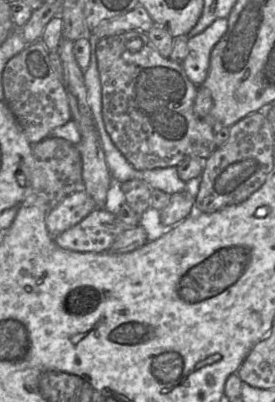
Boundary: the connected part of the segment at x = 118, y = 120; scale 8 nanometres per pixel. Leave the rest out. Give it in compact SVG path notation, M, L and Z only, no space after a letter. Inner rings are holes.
M142 30L137 31L140 31L141 33L135 31L125 31L122 33L104 37L102 39L99 39L96 45L97 67L102 89L102 117L106 132L109 134L112 142L117 147L117 149L136 170L151 170L156 168L177 166L187 157L197 157L201 160L206 160L216 148L215 128L203 119L197 117L194 113L193 106L198 86L190 81L181 64L172 61L169 57L162 56L155 49L152 41L147 35L147 32L144 32ZM134 38L141 39L143 42L143 46L137 52L130 52L126 48L126 43Z

